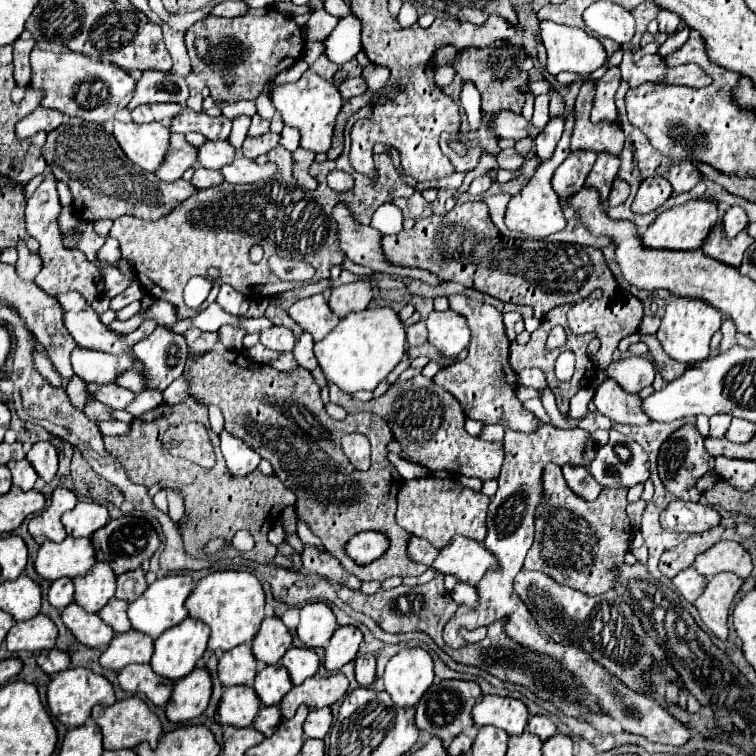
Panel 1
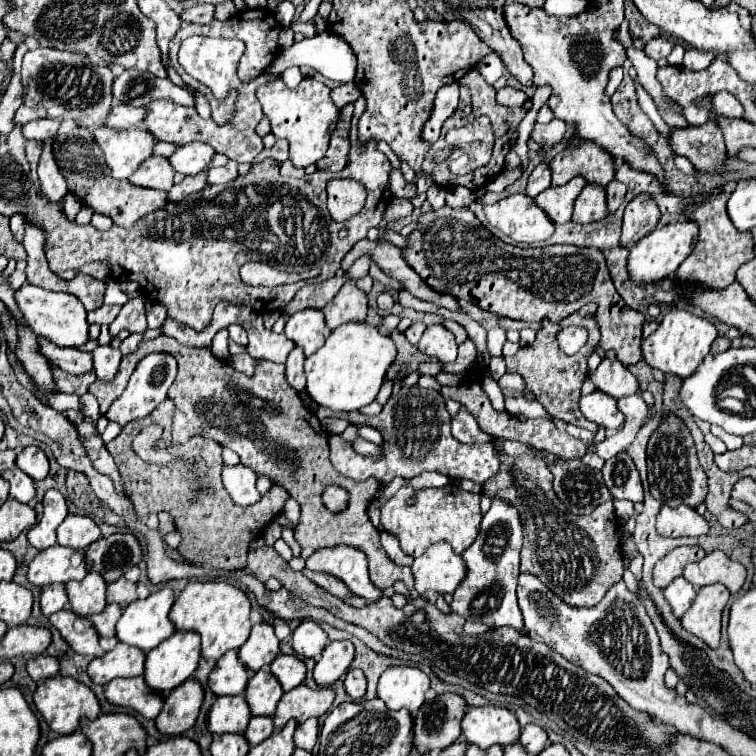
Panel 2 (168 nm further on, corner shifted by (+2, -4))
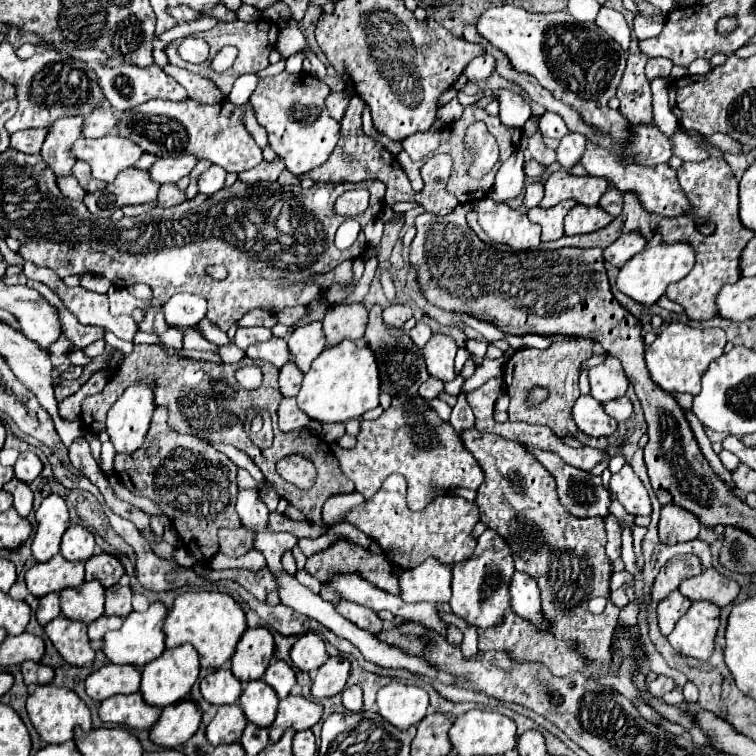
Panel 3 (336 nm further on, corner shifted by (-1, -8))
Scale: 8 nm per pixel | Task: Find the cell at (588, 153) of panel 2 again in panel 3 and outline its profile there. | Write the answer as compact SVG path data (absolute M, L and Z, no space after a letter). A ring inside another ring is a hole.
M556 171L552 173L544 183L544 199L540 201L540 207L554 207L556 203L564 199L576 199L584 205L598 205L598 199L608 189L608 179L604 177L576 177L568 171Z

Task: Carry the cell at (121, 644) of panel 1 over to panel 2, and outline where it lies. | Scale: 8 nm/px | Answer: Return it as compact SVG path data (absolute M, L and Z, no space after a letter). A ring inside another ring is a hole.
M117 643L109 653L97 657L89 663L87 673L93 683L107 685L117 677L137 677L143 675L145 653L137 647L127 647L125 643Z

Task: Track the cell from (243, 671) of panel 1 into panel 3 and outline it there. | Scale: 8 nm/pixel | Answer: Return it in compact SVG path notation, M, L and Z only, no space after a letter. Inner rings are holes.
M228 665L216 669L214 673L206 675L200 683L204 699L208 699L214 705L224 705L224 703L238 703L242 695L242 683L240 679L234 677Z

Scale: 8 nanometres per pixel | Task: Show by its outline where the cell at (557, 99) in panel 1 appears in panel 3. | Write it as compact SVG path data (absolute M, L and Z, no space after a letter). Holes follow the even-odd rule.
M568 133L562 137L560 145L556 147L558 163L564 169L570 169L572 165L576 165L580 161L582 151L584 151L584 137L580 133Z

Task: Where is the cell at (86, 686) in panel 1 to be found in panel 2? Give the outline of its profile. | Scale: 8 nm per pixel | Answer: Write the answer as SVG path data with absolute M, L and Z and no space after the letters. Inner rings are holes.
M55 675L49 677L45 681L39 683L39 687L33 693L33 703L37 707L37 711L43 715L45 723L57 733L57 735L69 735L75 733L79 729L79 719L87 717L87 719L97 719L99 717L99 701L95 697L95 693L85 687L83 683L75 681L73 677L63 677L63 675Z

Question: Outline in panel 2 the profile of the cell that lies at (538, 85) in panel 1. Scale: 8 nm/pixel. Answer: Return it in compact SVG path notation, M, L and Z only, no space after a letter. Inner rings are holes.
M503 87L501 91L497 91L497 103L499 105L509 105L509 107L521 107L527 101L527 95L519 89L513 87Z

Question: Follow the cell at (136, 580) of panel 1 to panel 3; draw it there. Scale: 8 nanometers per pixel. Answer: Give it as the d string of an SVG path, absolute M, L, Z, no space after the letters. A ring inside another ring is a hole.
M114 585L106 589L106 613L126 617L132 613L132 589L124 585Z

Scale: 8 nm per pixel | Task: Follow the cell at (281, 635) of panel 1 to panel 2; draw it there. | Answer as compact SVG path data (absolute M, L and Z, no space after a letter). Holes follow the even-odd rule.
M269 623L253 625L249 639L237 651L237 655L239 661L251 671L259 671L265 665L271 665L271 661L279 655L279 641L273 633L273 627Z

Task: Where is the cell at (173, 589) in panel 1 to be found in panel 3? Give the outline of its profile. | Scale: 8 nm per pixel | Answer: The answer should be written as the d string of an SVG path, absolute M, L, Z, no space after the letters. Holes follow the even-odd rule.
M160 601L152 603L142 613L132 611L124 619L124 625L120 629L108 631L108 635L104 637L104 649L102 651L106 653L108 661L118 663L118 665L130 663L130 665L136 665L136 667L144 667L152 659L156 659L166 649L166 635L164 635L164 621L166 621L166 617L168 617L168 609Z

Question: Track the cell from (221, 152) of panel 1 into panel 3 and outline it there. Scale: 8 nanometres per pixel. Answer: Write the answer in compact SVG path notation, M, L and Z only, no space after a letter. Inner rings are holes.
M180 155L180 157L168 157L168 159L158 159L150 167L152 179L158 183L176 183L182 177L190 175L190 171L196 167L198 157L196 155Z

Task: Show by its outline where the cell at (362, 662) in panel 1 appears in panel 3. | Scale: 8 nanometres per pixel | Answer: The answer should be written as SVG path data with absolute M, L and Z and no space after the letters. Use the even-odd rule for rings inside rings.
M350 685L342 691L342 705L348 711L362 711L362 687L360 685Z

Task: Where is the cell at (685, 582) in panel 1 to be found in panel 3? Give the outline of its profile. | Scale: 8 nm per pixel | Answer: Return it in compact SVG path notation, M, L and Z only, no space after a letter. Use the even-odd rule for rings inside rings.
M672 591L666 599L658 603L658 625L664 635L670 635L672 627L676 627L678 619L690 609L690 605L692 601L680 591Z

